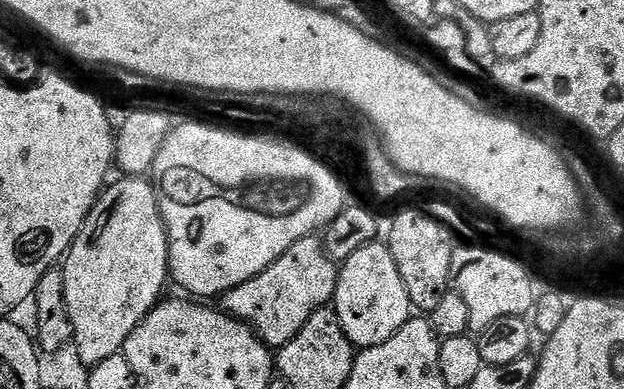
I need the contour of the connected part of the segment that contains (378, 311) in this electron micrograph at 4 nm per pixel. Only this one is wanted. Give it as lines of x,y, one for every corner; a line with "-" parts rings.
387,244
358,247
358,251
339,266
334,308
342,323
342,331
346,331
353,345
360,349
386,343
394,331
413,320
412,300
406,295
406,283
402,283
402,275
398,275
398,263
394,263
394,255

